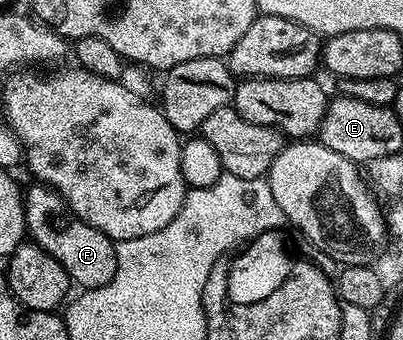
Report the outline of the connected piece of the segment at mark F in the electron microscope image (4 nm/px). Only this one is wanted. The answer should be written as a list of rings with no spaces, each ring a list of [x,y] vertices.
[[[35,183],[32,184],[32,189],[29,188],[25,193],[25,204],[27,206],[27,231],[30,240],[41,246],[45,251],[49,251],[49,255],[53,255],[53,259],[57,259],[57,263],[61,263],[61,267],[65,267],[65,271],[71,277],[72,282],[76,286],[80,285],[78,288],[80,290],[86,291],[88,289],[96,289],[97,287],[105,287],[105,283],[109,283],[113,279],[113,271],[117,271],[117,251],[115,250],[116,242],[112,241],[109,235],[105,235],[101,231],[97,231],[97,227],[89,227],[89,223],[85,223],[80,217],[76,217],[74,213],[71,212],[71,208],[67,206],[67,202],[64,201],[59,190],[51,188],[50,185],[46,183]]]

